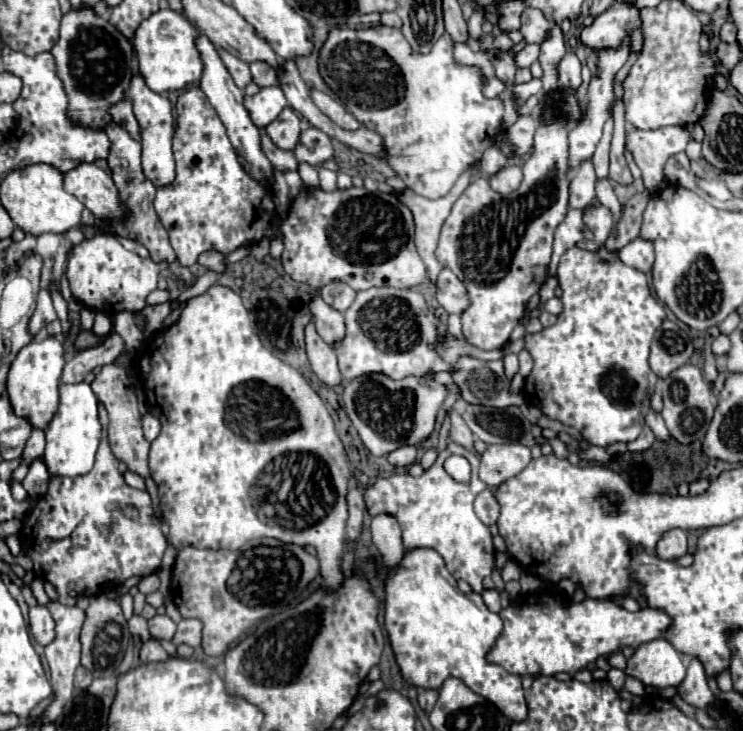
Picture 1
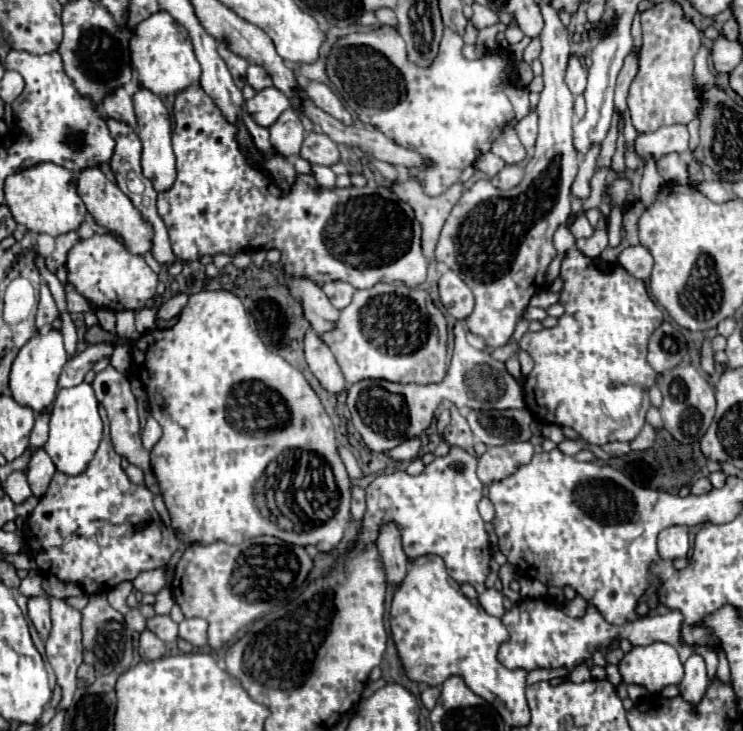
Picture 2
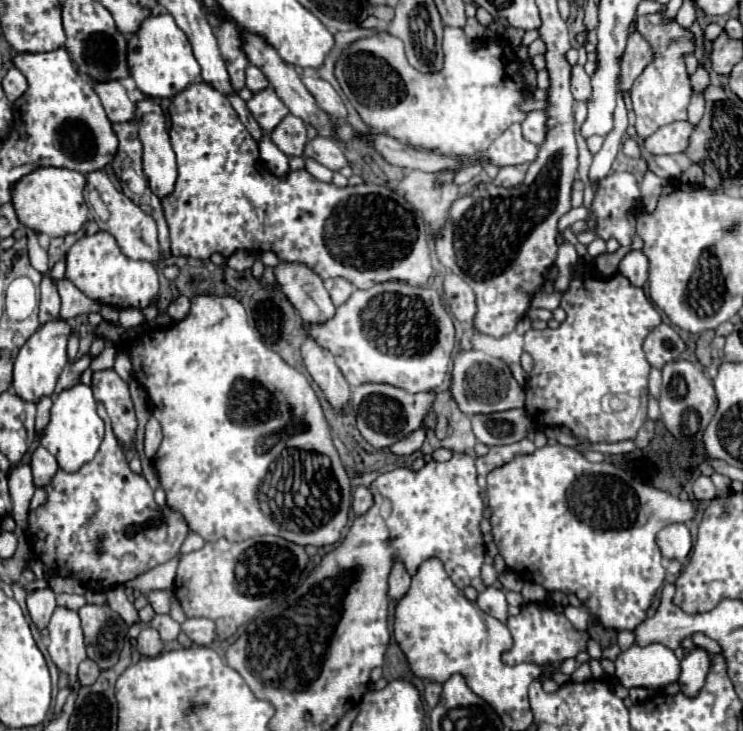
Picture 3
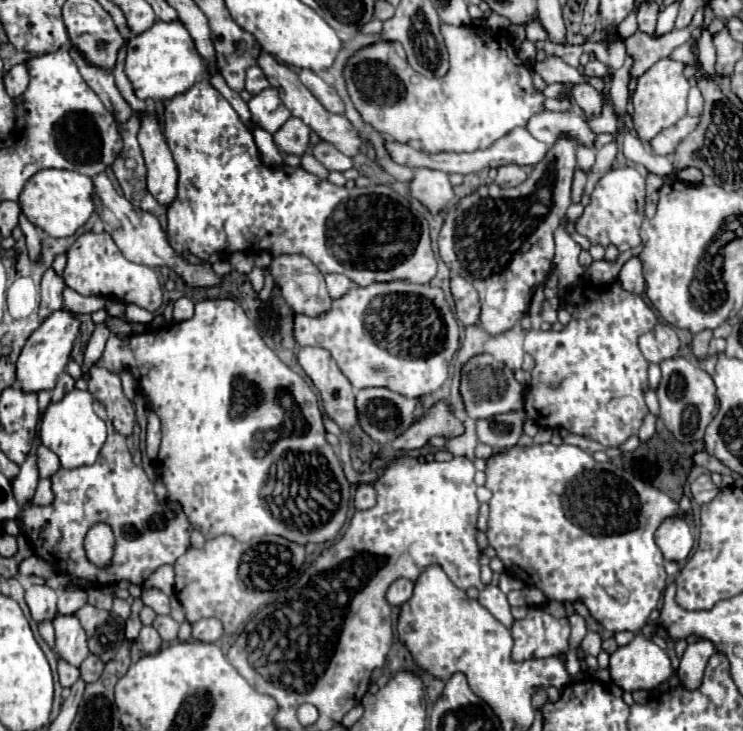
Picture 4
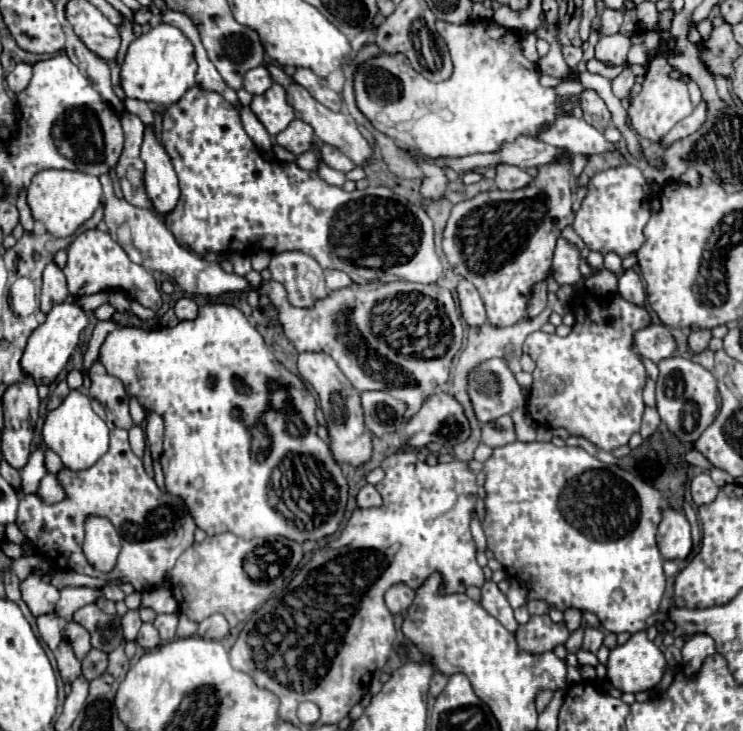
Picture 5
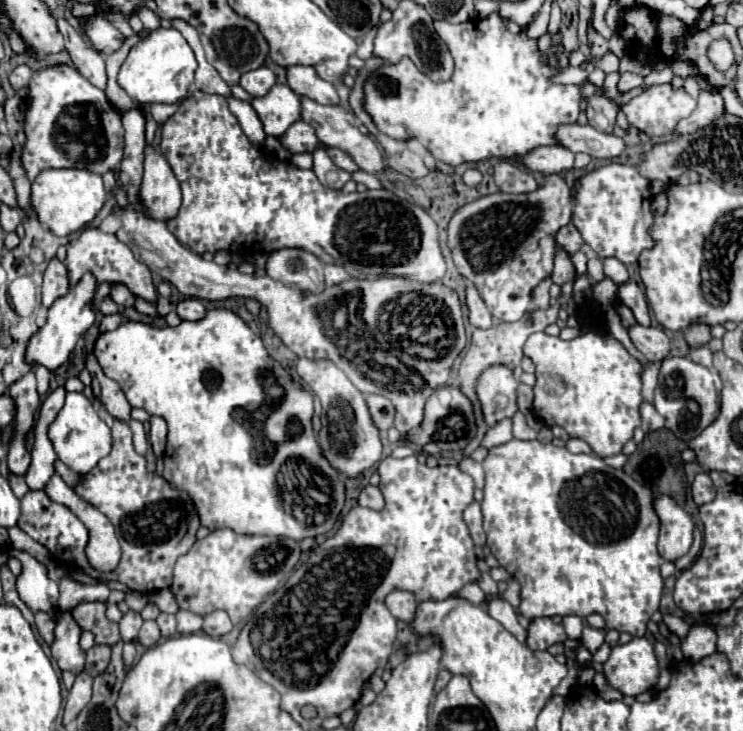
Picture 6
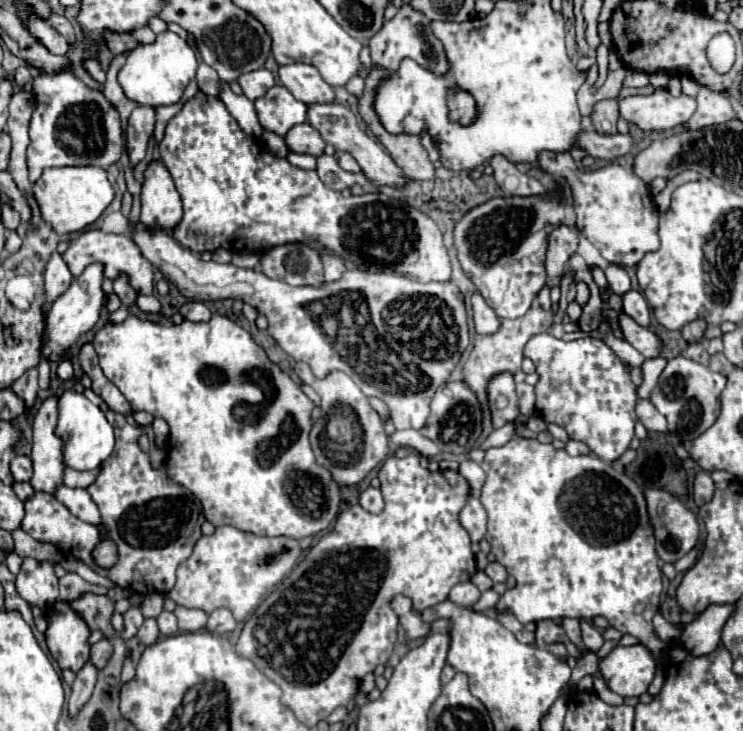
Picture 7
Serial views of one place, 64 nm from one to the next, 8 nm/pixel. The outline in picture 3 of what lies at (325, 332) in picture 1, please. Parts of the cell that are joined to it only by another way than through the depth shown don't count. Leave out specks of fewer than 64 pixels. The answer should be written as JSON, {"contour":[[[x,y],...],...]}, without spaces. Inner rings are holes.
{"contour":[[[282,262],[276,266],[276,280],[306,324],[322,324],[336,314],[322,278],[308,266]]]}

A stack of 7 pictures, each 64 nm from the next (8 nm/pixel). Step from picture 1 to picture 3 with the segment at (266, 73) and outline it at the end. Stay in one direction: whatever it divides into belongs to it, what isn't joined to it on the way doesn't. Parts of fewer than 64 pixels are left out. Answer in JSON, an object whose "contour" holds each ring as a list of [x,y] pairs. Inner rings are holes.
{"contour":[[[248,66],[248,68],[246,68],[246,86],[256,94],[256,92],[268,88],[270,82],[268,82],[268,78],[262,74],[260,68],[256,68],[256,66]]]}

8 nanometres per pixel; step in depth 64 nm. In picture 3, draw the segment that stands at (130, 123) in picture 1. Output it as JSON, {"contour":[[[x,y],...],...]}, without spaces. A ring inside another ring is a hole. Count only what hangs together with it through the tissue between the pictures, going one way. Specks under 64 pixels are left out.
{"contour":[[[108,82],[108,84],[92,84],[96,94],[100,96],[100,102],[110,118],[110,122],[130,122],[134,120],[136,106],[128,98],[126,90],[120,82]]]}

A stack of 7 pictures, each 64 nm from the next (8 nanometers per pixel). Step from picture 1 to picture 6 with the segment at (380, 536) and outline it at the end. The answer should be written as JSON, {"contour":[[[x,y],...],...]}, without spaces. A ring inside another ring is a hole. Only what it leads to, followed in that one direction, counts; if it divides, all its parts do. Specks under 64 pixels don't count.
{"contour":[[[392,590],[388,596],[386,596],[386,606],[388,610],[392,612],[394,618],[398,620],[404,620],[406,624],[412,622],[412,616],[416,612],[416,598],[412,592],[406,592],[406,590]]]}

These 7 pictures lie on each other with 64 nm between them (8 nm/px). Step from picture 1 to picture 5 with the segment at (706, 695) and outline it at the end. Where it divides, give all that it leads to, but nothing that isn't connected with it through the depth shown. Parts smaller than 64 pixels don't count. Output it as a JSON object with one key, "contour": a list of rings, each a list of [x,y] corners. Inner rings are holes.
{"contour":[[[694,634],[692,638],[686,640],[684,648],[682,648],[682,658],[684,658],[684,676],[694,676],[702,662],[706,660],[706,656],[714,654],[714,640],[706,634]]]}

